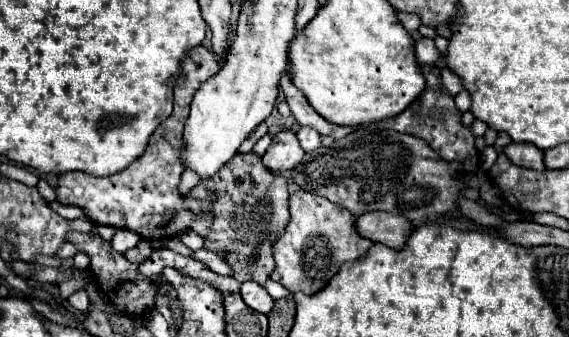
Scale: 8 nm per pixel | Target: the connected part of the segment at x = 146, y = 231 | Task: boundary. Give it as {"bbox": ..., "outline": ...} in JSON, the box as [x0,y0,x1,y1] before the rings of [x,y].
{"bbox":[56,46,220,240],"outline":[[[204,46],[192,48],[188,56],[180,62],[180,74],[178,74],[176,90],[174,90],[174,100],[176,100],[174,110],[156,128],[144,154],[138,160],[134,160],[128,168],[124,168],[122,172],[112,174],[108,178],[92,178],[90,174],[80,174],[80,172],[60,174],[58,186],[56,186],[56,200],[62,204],[72,204],[72,206],[82,208],[84,214],[94,224],[128,228],[128,230],[142,234],[148,240],[174,238],[188,230],[206,238],[210,234],[214,216],[212,212],[204,212],[204,210],[190,212],[188,206],[184,204],[184,194],[178,188],[180,188],[180,176],[186,170],[186,166],[182,164],[180,154],[184,148],[182,128],[188,118],[188,106],[192,102],[192,96],[200,88],[202,80],[216,74],[216,70],[220,70],[220,66],[210,50],[206,50]]]}

